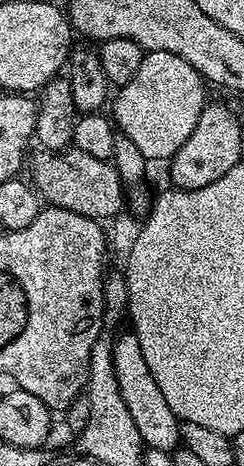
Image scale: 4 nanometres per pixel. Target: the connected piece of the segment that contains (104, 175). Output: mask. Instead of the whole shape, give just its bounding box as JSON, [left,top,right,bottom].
[29,146,125,222]

